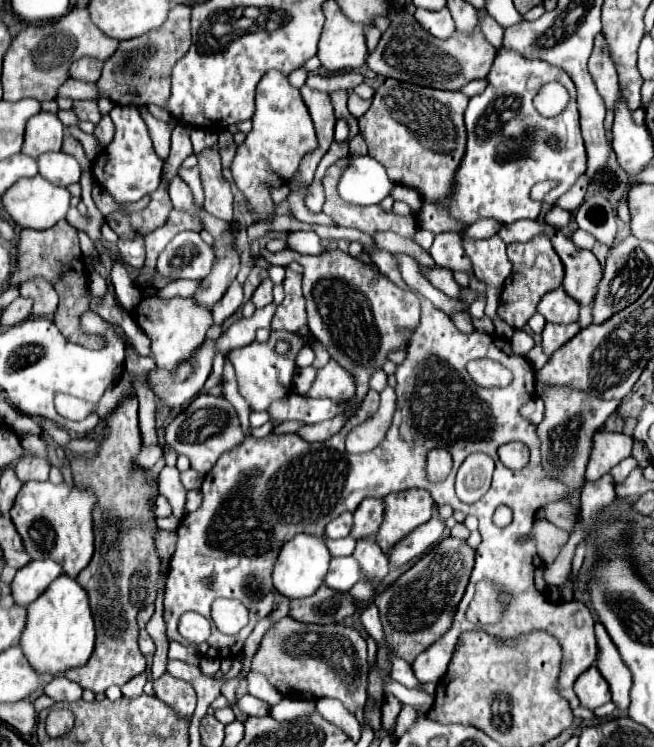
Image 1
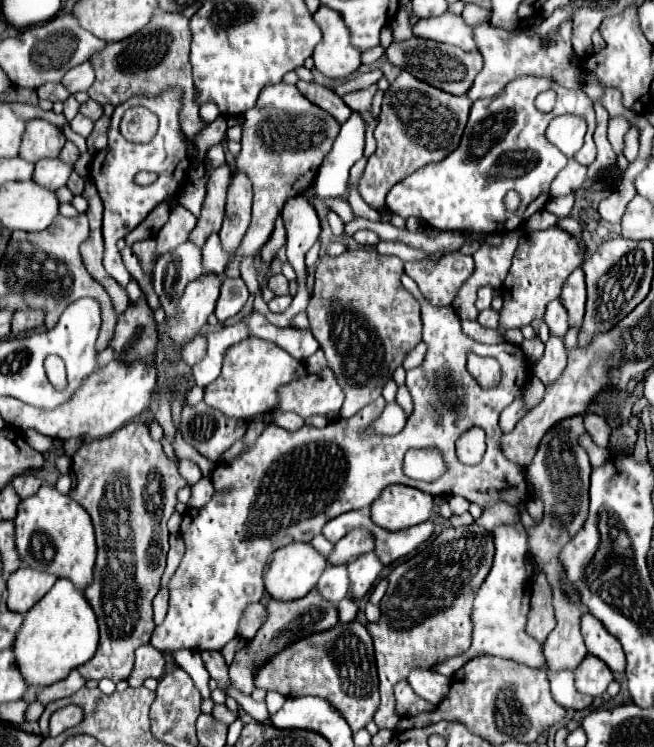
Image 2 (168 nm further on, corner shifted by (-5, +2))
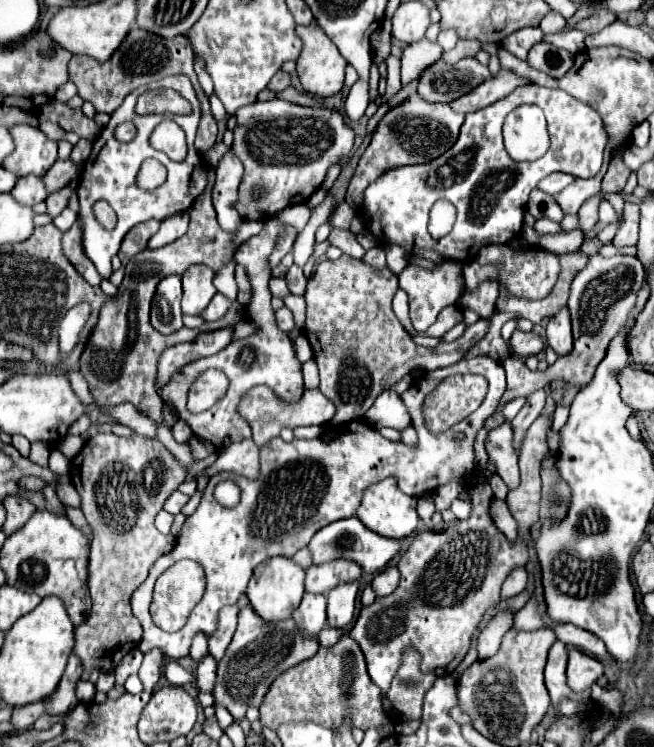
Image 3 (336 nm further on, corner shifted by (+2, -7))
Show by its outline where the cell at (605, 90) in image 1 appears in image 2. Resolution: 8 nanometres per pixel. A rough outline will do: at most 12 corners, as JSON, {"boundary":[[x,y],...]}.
{"boundary":[[625,118],[609,120],[609,142],[615,154],[623,154],[623,138],[629,130]]}

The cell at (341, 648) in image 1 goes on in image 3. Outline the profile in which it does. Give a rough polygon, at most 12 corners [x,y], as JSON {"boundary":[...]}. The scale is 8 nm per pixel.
{"boundary":[[344,633],[276,677],[260,705],[286,721],[388,725],[360,645]]}

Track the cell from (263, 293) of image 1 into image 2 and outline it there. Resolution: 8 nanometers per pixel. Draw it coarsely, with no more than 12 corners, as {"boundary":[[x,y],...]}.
{"boundary":[[283,274],[271,276],[267,288],[277,296],[289,294],[289,282]]}

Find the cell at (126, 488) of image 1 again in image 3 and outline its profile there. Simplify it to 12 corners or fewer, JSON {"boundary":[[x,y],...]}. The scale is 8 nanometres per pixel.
{"boundary":[[96,433],[70,461],[94,533],[84,667],[138,645],[130,597],[174,545],[186,475],[160,441]]}

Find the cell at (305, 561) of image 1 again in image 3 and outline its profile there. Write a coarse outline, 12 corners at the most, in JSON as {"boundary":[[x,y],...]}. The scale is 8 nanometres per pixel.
{"boundary":[[272,557],[246,595],[266,621],[290,617],[304,595],[306,571]]}

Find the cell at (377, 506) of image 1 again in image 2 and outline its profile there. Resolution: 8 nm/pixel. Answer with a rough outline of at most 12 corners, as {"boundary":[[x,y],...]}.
{"boundary":[[351,530],[327,556],[331,564],[347,564],[373,550],[369,530]]}

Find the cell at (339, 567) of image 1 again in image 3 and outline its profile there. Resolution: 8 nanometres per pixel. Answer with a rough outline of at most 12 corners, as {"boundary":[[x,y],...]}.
{"boundary":[[304,593],[292,613],[308,637],[328,619],[326,595]]}

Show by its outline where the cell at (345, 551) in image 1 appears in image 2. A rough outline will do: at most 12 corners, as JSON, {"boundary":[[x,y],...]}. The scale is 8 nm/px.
{"boundary":[[323,536],[311,540],[313,548],[327,556],[333,544]]}

